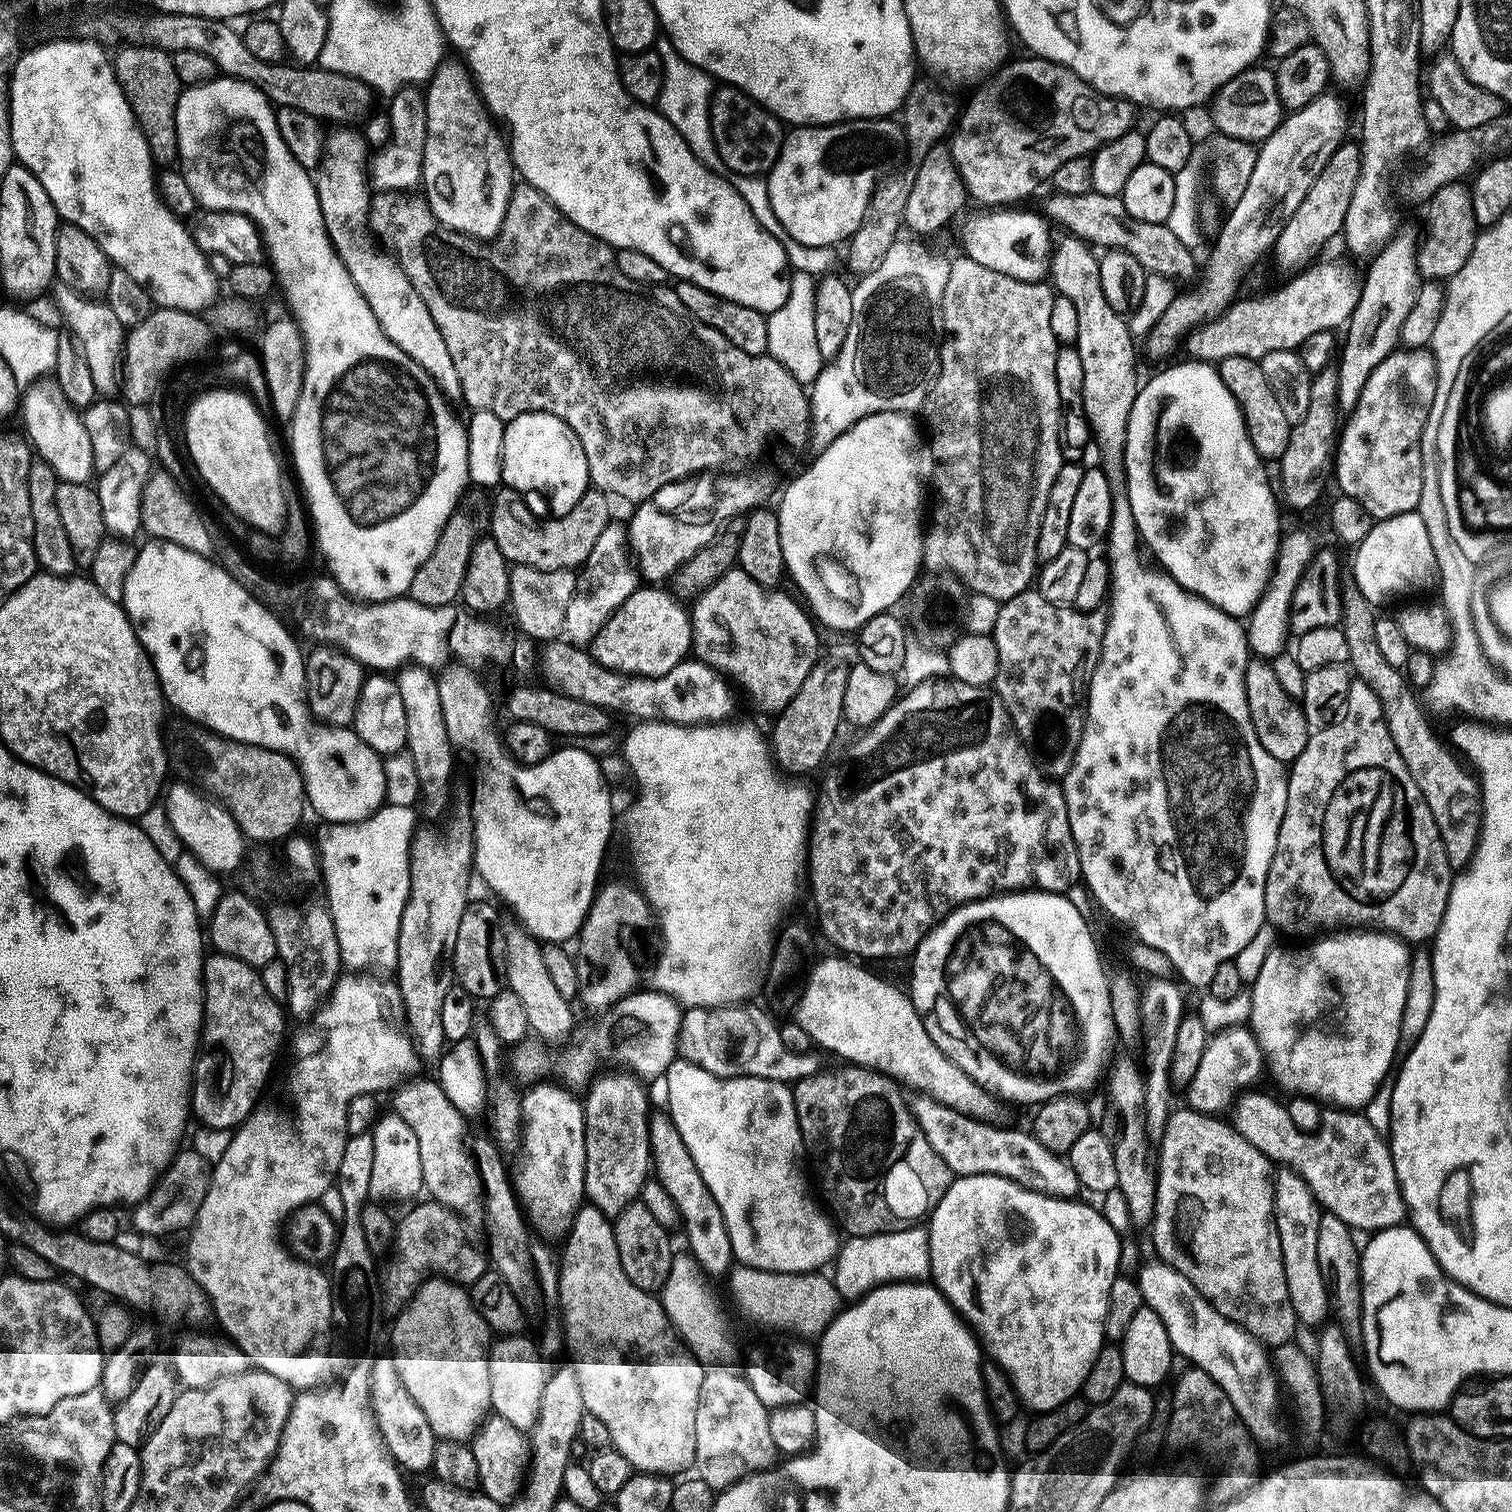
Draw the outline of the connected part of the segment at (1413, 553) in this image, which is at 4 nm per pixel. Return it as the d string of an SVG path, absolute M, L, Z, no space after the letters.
M1419 511L1404 512L1400 516L1373 523L1370 534L1366 534L1361 544L1355 545L1356 557L1352 560L1350 576L1373 606L1381 606L1387 600L1404 596L1407 592L1420 592L1431 584L1433 587L1438 573L1426 528Z

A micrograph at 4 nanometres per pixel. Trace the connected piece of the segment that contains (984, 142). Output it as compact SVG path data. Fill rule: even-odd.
M1043 58L1028 59L1032 60L1014 61L1015 59L1013 59L1011 62L1005 63L1003 68L999 69L991 79L983 83L976 90L978 92L973 96L972 101L969 102L968 109L965 112L963 109L959 113L958 127L951 137L950 147L952 149L952 157L960 168L960 176L963 177L964 185L968 189L973 201L981 200L984 204L994 204L990 206L1004 206L1007 205L1004 204L1006 202L1020 200L1023 196L1030 195L1039 186L1040 180L1047 181L1051 178L1054 170L1058 170L1058 166L1062 166L1062 162L1070 162L1070 158L1095 153L1096 149L1102 147L1106 142L1110 142L1114 138L1122 138L1122 134L1133 131L1135 124L1132 123L1136 120L1138 108L1131 100L1104 95L1104 93L1099 92L1096 88L1089 86L1082 78L1078 78L1078 74L1074 74L1074 70L1070 70L1061 64L1056 64L1052 60Z

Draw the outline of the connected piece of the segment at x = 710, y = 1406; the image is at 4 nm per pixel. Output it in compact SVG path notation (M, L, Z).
M724 1366L709 1367L704 1374L696 1423L694 1465L699 1480L717 1490L734 1486L739 1480L769 1471L778 1464L774 1437L770 1434L770 1409L758 1402L758 1394L754 1394L743 1375L735 1376L720 1367Z

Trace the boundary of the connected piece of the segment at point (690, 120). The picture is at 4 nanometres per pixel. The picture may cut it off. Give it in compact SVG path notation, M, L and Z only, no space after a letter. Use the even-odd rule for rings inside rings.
M667 38L657 39L654 45L664 63L664 77L658 99L658 110L682 134L686 146L699 158L701 164L709 166L717 163L716 145L712 143L712 131L710 130L710 118L708 117L708 98L714 87L713 77L703 72L698 66L694 66L682 54L671 40Z

